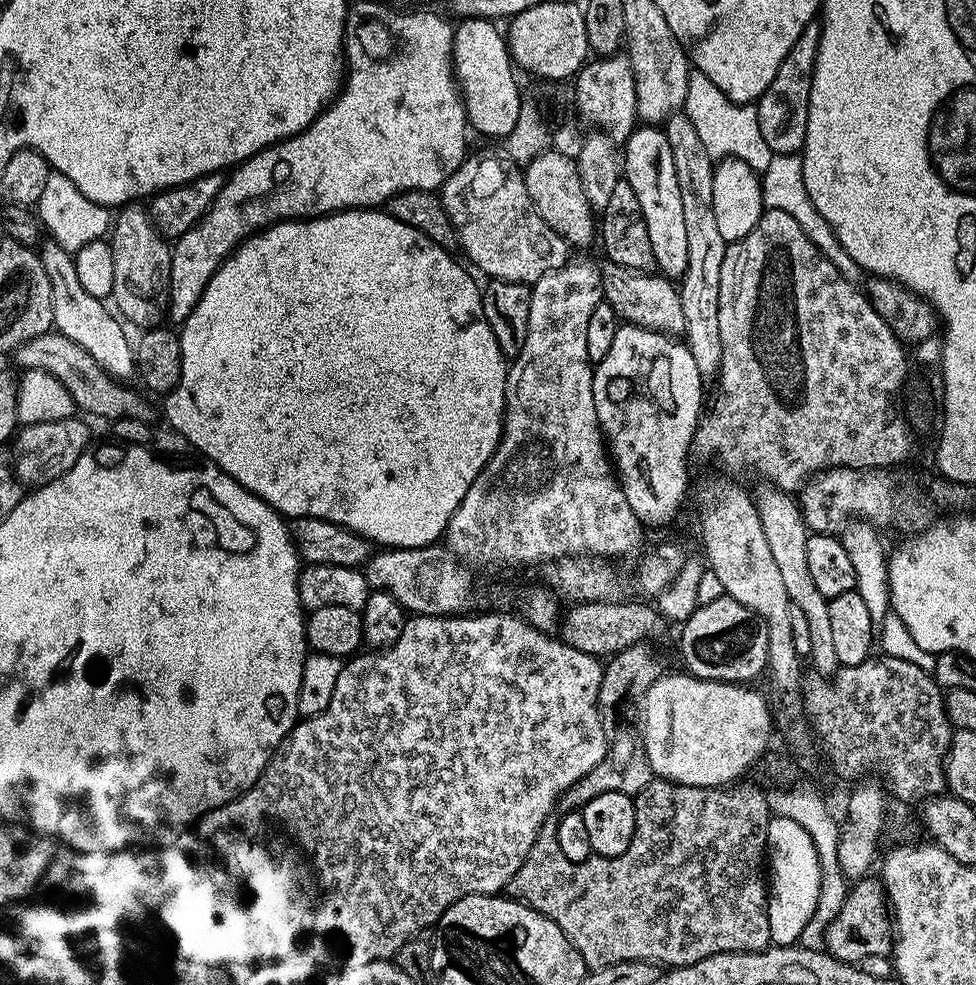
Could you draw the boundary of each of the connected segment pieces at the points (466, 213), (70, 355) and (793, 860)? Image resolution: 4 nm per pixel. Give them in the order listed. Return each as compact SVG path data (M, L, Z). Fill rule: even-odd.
M469 155L460 164L460 169L450 174L438 195L456 231L459 251L464 251L468 255L467 263L477 264L485 272L485 277L531 286L537 284L548 272L569 263L568 241L550 230L550 226L546 226L542 214L538 214L538 210L530 202L530 194L526 194L523 175L519 171L511 172L504 168L502 161L488 160L485 164L480 164L478 157Z
M53 330L38 334L38 338L30 338L16 347L14 359L21 364L21 369L33 368L54 374L54 378L62 382L62 386L66 386L70 398L81 413L84 411L92 416L101 416L105 422L122 418L148 420L151 417L151 406L134 389L128 388L132 386L102 370L102 366L98 366L98 362L94 362L94 358L86 354L86 350L78 346L78 342L70 342L70 338L66 338L61 332Z
M773 815L769 822L767 840L767 863L770 868L768 891L768 917L770 938L777 948L795 945L818 905L819 886L822 885L822 870L819 869L818 853L810 834L790 818Z

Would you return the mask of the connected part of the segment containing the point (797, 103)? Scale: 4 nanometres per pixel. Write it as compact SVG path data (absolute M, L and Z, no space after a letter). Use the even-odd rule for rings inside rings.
M816 22L804 27L802 34L798 34L798 42L790 46L790 54L782 58L782 66L778 66L778 74L774 74L774 82L770 82L770 86L766 86L760 99L755 101L759 129L772 153L794 155L803 149L806 142L810 86L814 74L814 62L818 58L820 30L821 25Z

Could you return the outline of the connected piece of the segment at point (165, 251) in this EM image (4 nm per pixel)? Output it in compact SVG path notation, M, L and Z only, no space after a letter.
M124 206L119 209L110 228L112 246L112 294L115 311L129 325L137 324L140 330L155 328L165 319L168 310L168 287L172 249L169 241L160 235L151 215L140 206Z

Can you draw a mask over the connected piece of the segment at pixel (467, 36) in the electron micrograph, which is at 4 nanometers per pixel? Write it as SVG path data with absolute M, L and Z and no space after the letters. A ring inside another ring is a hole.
M468 18L460 25L455 25L452 34L452 71L456 73L456 83L460 95L464 98L464 109L468 115L468 123L484 136L500 136L506 138L518 126L518 118L522 101L520 88L516 85L517 69L512 62L512 55L508 53L508 41L505 33L495 28L493 21L488 18Z

